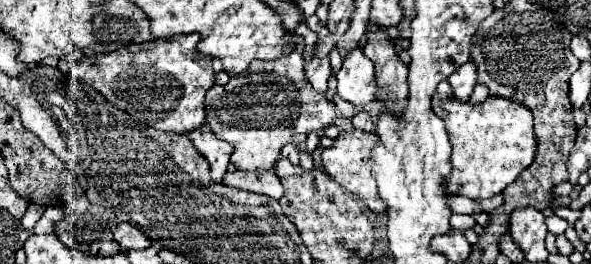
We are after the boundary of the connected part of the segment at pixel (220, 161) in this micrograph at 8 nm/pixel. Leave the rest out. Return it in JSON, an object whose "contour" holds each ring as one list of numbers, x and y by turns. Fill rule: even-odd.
{"contour":[[203,125,203,127,195,129,195,131,189,131,187,137,197,147,197,151,209,161,209,165,211,165,211,177,221,183,221,179,223,179,223,175,227,171,233,147,229,143,217,139,207,125]]}

